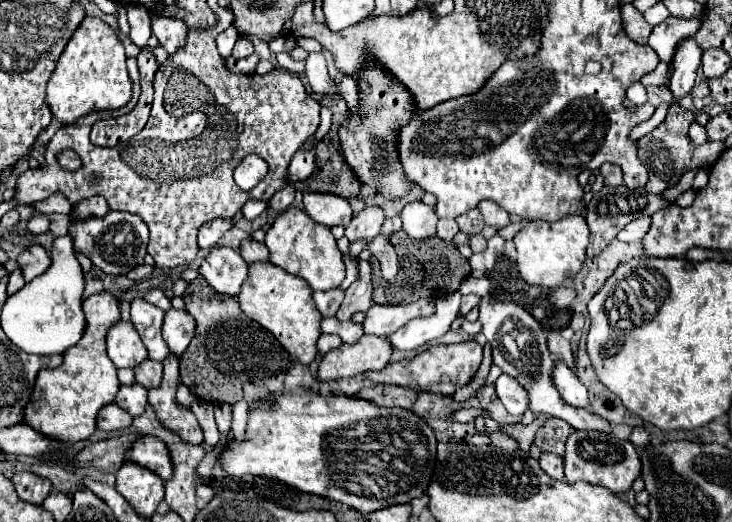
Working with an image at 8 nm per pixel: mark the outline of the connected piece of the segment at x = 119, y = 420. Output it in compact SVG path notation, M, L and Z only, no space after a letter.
M109 404L109 406L103 406L99 410L99 416L97 416L97 428L99 430L107 430L107 432L113 432L113 430L123 430L123 428L129 428L133 416L125 410L121 410L117 404Z

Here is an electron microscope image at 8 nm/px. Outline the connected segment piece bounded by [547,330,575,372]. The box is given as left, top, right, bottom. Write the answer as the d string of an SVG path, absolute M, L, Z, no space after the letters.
M557 330L547 332L547 342L549 342L549 350L555 356L555 360L561 360L563 364L567 364L567 368L571 368L575 372L575 358L573 358L569 342L563 340Z

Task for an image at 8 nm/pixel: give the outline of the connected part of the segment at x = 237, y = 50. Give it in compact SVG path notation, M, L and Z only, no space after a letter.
M239 38L235 48L233 48L233 56L235 58L247 58L253 54L253 42L249 38Z

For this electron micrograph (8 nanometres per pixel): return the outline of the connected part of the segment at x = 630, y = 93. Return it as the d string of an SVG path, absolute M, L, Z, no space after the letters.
M641 82L633 84L627 88L627 98L631 104L645 104L647 102L647 94L645 94L645 88Z

